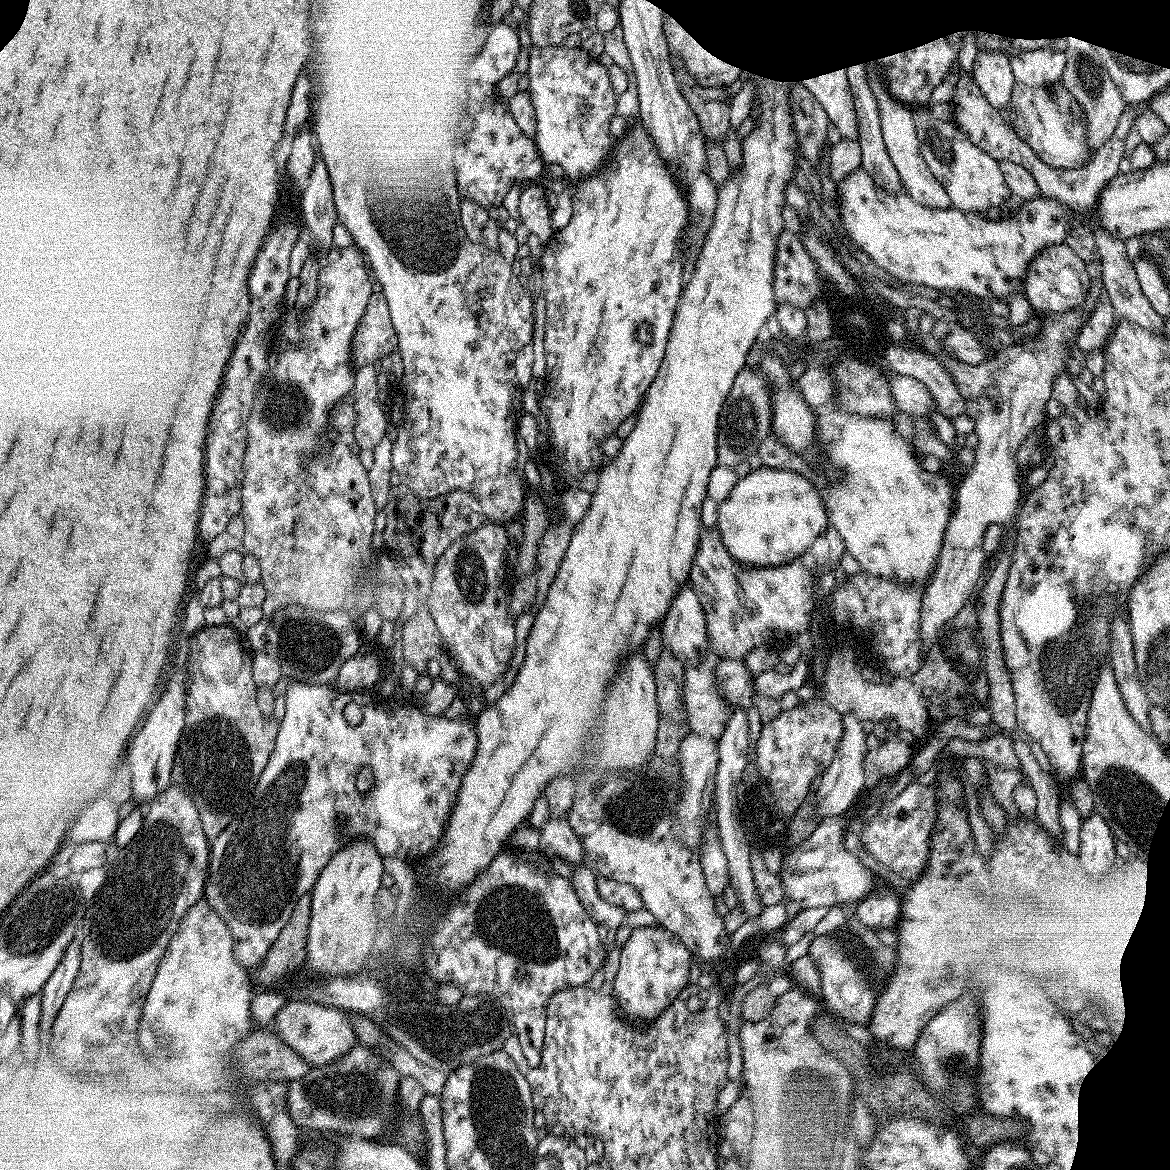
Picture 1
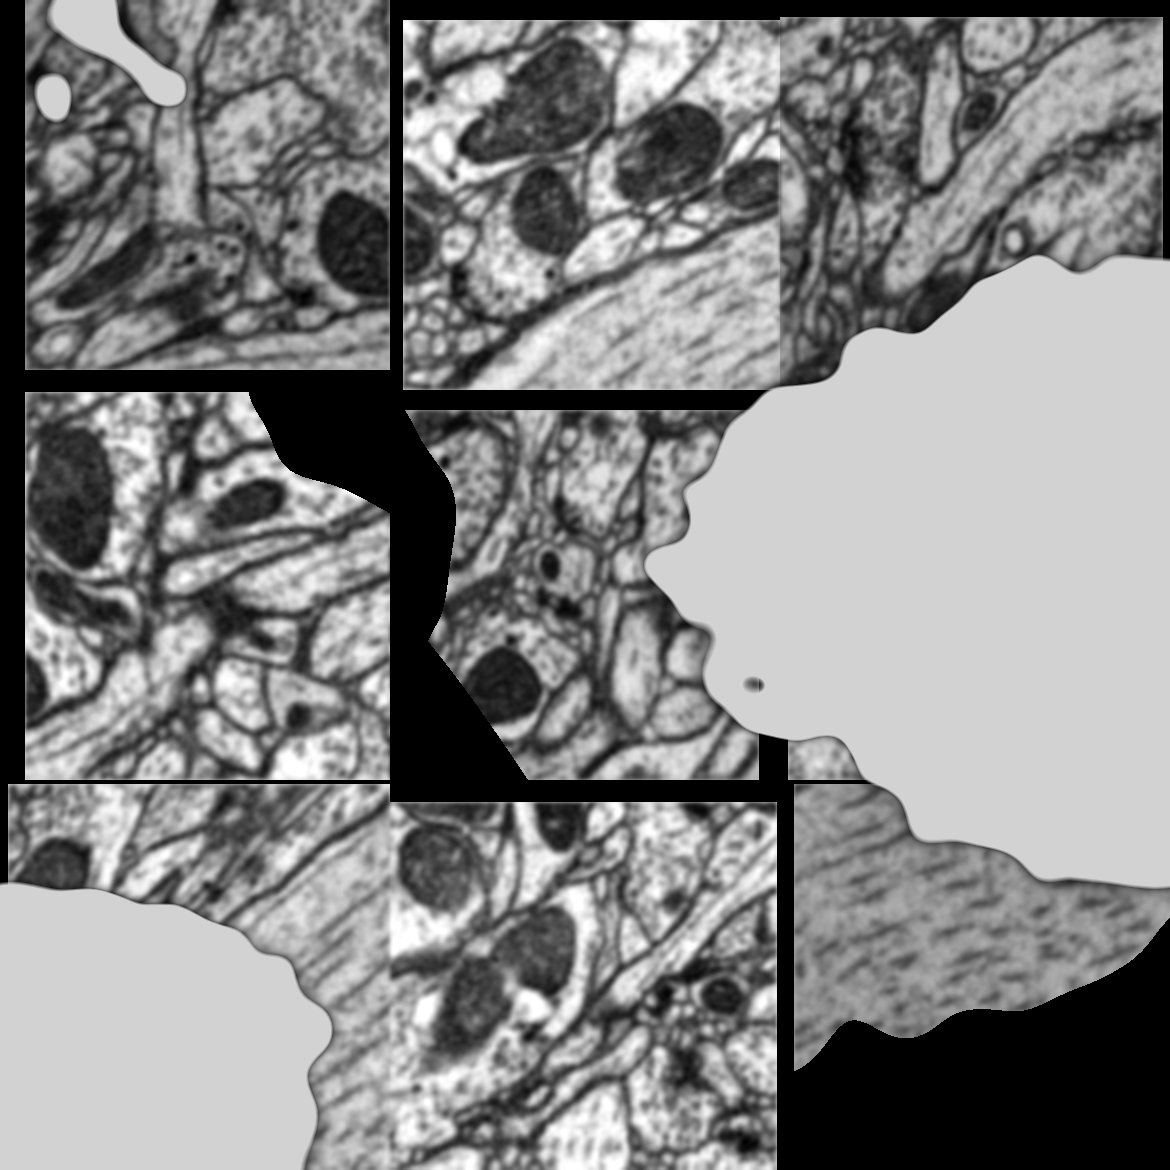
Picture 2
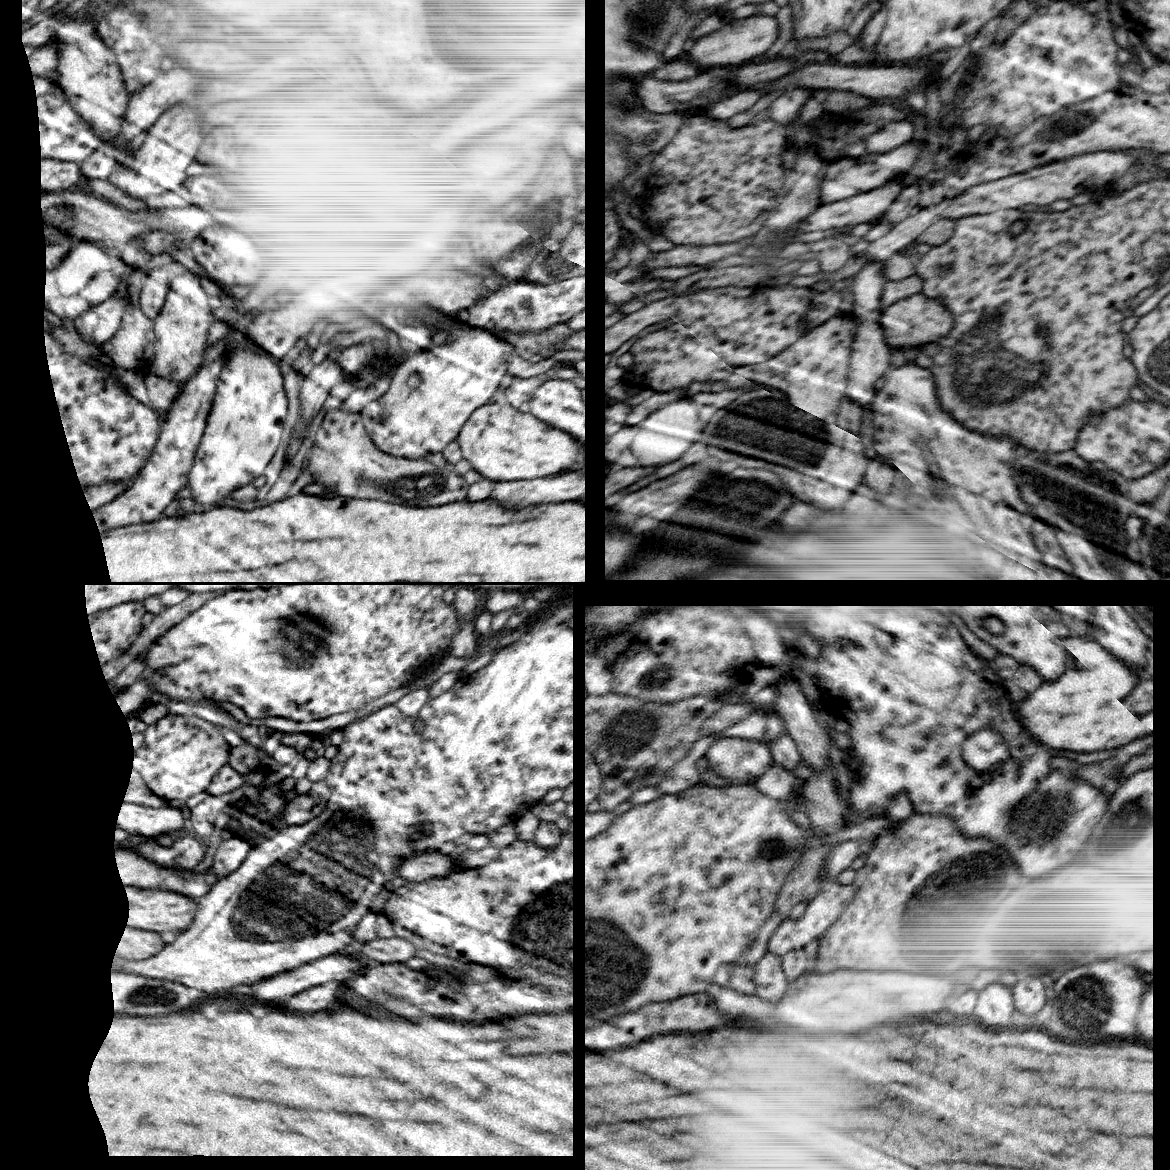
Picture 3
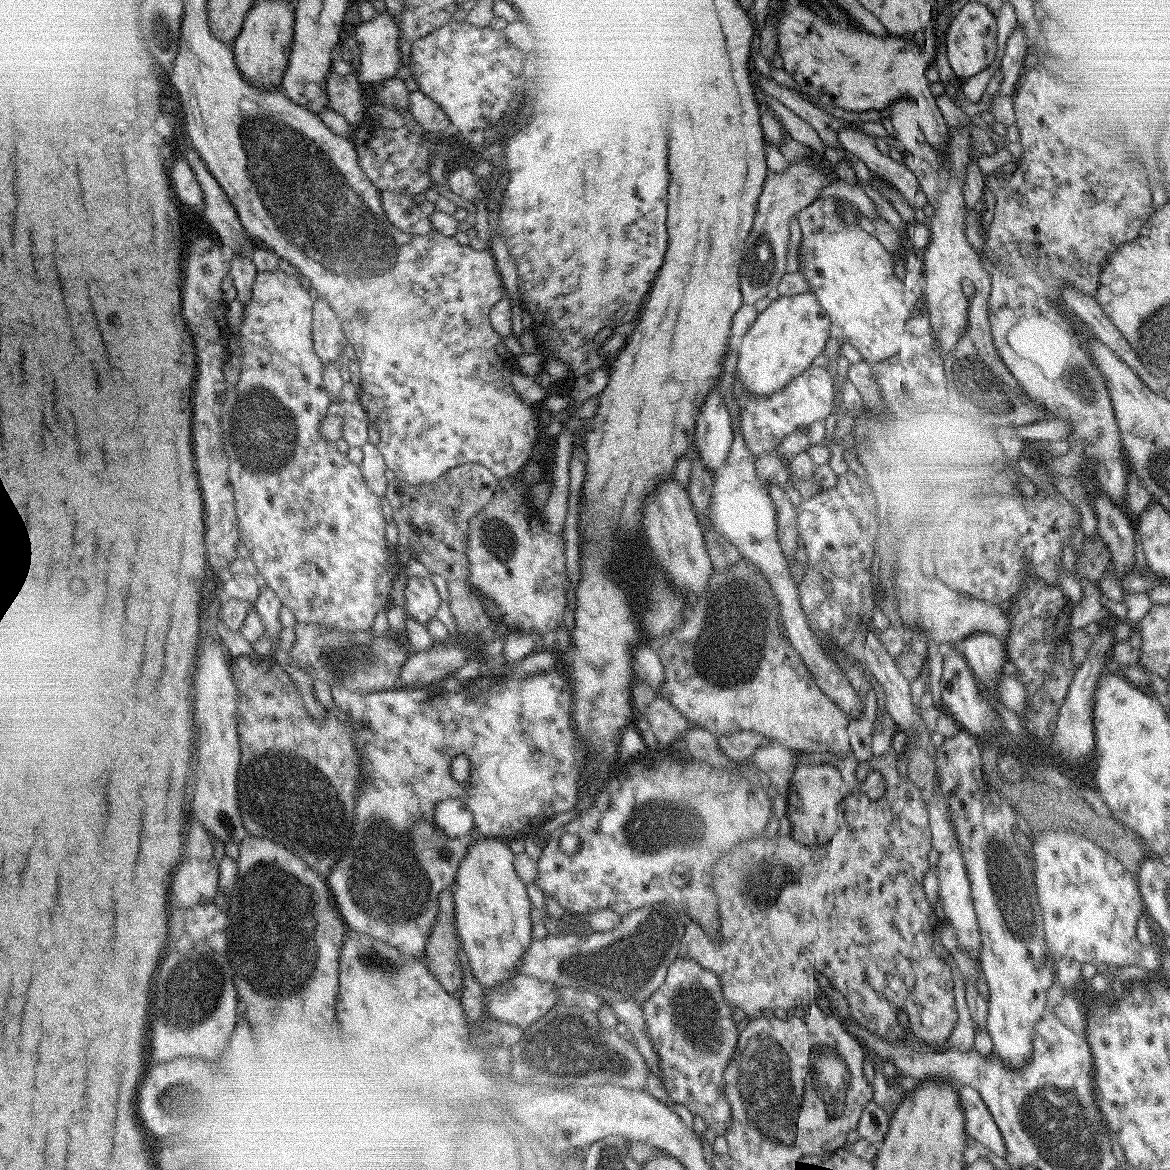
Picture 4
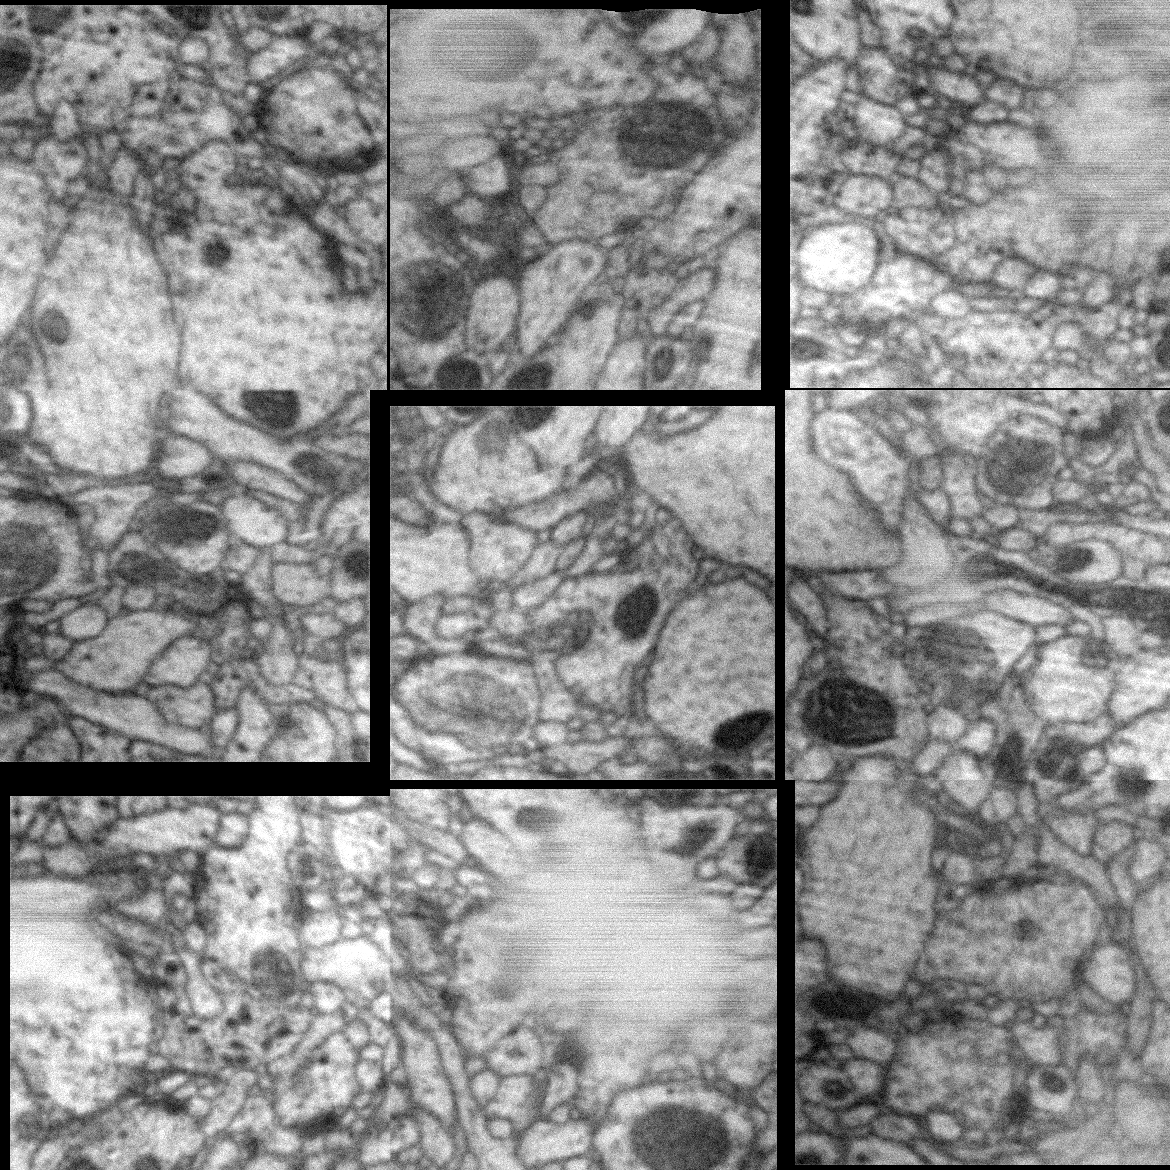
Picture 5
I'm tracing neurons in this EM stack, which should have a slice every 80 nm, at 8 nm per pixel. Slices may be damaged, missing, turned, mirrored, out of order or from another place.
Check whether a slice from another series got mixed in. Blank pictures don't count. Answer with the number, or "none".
5

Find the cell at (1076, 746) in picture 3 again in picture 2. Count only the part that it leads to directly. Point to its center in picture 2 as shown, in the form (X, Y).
(476, 26)

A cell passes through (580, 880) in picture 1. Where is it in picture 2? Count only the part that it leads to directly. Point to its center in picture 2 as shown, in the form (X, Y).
(268, 207)

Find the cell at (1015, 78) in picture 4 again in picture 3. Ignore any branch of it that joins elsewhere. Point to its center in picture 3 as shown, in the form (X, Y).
(208, 192)

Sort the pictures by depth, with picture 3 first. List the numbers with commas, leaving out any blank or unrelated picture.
3, 4, 1, 2

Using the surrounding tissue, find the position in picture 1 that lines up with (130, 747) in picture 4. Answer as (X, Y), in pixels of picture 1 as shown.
(97, 679)

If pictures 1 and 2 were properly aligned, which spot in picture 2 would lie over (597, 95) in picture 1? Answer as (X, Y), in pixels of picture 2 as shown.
(578, 479)

